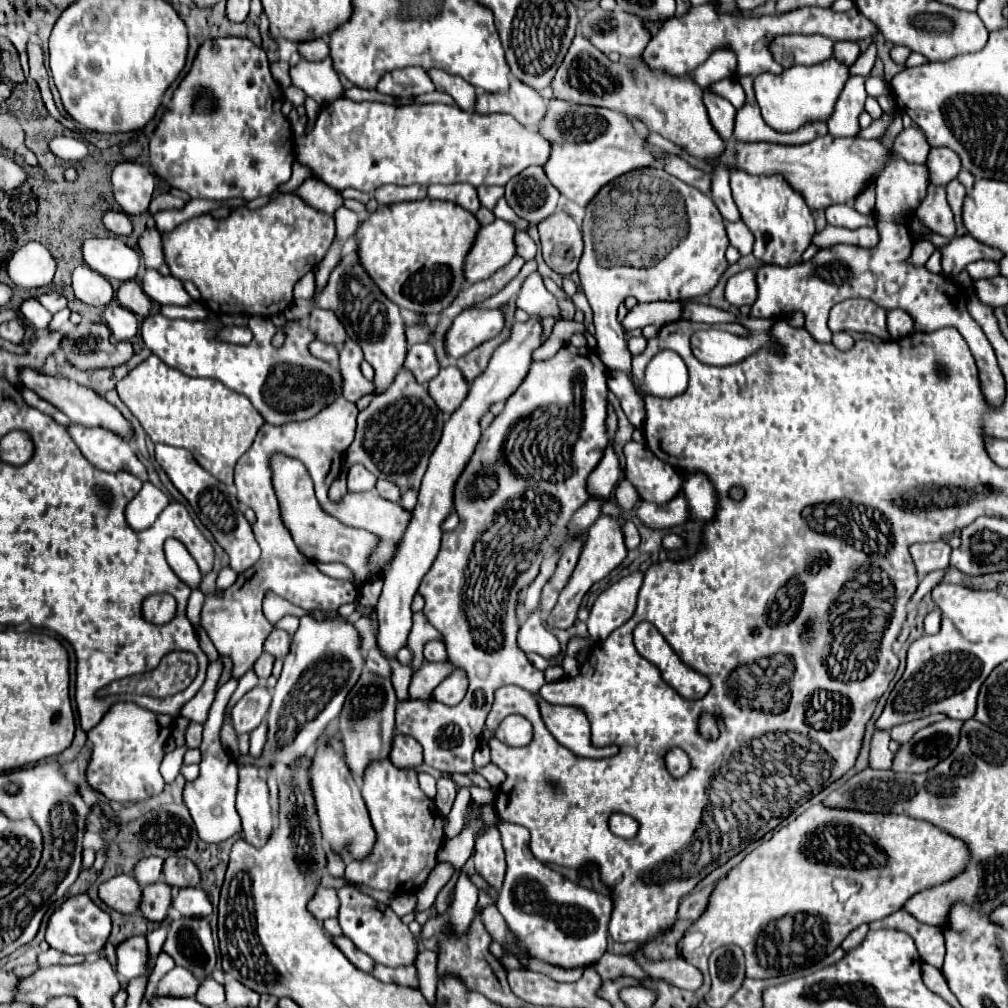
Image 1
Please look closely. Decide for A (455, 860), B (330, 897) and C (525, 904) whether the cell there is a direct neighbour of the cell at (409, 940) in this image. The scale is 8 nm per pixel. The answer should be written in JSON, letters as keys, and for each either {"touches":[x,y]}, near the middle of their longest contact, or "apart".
{"A":"apart","B":{"touches":[338,903]},"C":"apart"}

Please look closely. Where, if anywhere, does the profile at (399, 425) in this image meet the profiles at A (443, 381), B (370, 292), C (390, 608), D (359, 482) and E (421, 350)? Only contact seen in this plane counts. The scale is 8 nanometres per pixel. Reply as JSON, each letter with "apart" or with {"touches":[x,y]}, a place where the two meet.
{"A":{"touches":[434,402]},"B":{"touches":[383,391]},"C":{"touches":[432,452]},"D":{"touches":[365,468]},"E":{"touches":[413,376]}}

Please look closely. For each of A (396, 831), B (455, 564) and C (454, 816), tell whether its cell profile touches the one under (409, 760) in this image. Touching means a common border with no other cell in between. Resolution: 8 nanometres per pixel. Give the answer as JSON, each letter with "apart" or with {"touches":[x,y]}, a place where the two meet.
{"A":{"touches":[398,766]},"B":{"touches":[415,740]},"C":"apart"}

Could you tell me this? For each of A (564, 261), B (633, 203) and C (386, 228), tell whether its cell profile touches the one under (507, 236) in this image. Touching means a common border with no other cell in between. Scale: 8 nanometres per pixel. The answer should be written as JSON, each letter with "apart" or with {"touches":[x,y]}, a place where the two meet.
{"A":"apart","B":"apart","C":{"touches":[465,256]}}

